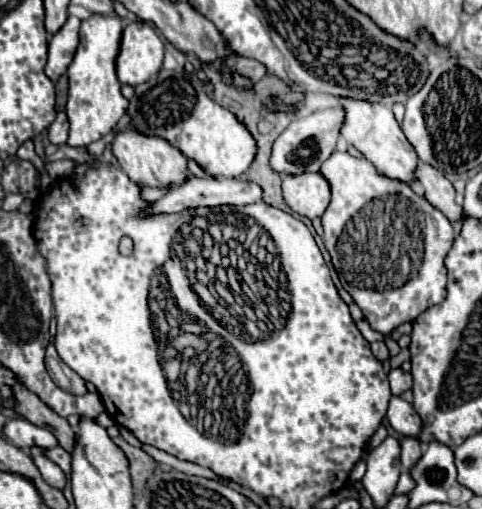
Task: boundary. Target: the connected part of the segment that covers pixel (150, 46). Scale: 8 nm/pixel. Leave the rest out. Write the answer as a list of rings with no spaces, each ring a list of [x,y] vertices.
[[[132,22],[122,30],[118,52],[118,80],[122,84],[138,86],[148,82],[162,66],[164,44],[152,26],[146,22]]]

